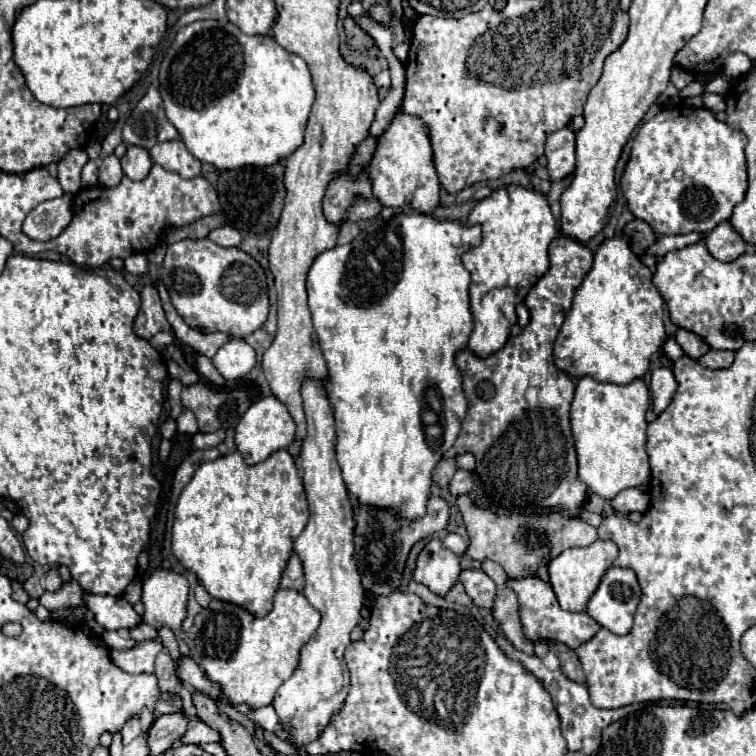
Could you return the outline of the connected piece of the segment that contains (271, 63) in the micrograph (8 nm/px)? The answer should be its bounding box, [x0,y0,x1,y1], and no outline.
[159,20,315,170]

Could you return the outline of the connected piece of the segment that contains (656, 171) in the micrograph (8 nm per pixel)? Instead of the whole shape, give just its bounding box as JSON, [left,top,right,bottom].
[621,104,747,234]

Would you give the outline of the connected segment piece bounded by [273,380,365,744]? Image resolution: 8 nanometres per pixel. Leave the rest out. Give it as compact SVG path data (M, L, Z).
M305 380L303 408L307 418L307 438L301 448L303 486L309 502L309 522L295 540L295 554L301 558L305 570L305 598L319 610L321 624L311 636L309 644L301 650L297 672L279 686L273 708L279 724L289 732L289 740L309 744L317 740L331 724L333 716L341 710L349 688L349 670L343 652L349 646L351 630L359 624L359 610L365 600L365 590L353 562L353 518L351 498L347 494L339 462L335 458L335 420L329 408L325 386L317 380Z

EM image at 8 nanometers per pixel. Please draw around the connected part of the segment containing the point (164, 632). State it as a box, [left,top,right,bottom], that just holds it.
[158,627,181,660]

